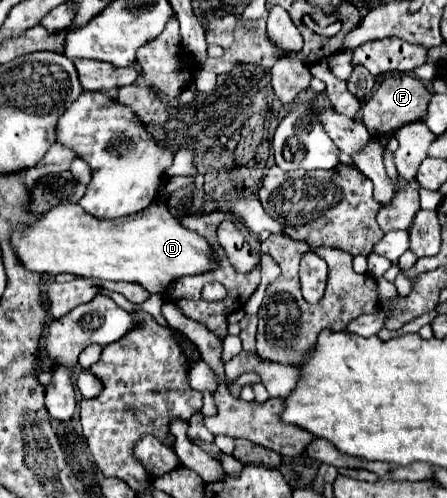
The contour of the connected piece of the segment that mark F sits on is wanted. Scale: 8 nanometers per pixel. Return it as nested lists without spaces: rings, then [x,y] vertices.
[[[408,74],[388,76],[388,78],[382,80],[380,88],[370,98],[370,102],[366,102],[362,106],[362,118],[364,118],[364,124],[366,124],[368,132],[372,134],[372,138],[392,136],[402,126],[406,126],[410,122],[416,122],[416,120],[424,120],[428,100],[430,100],[430,92],[426,90],[426,86],[418,78],[408,76]]]

